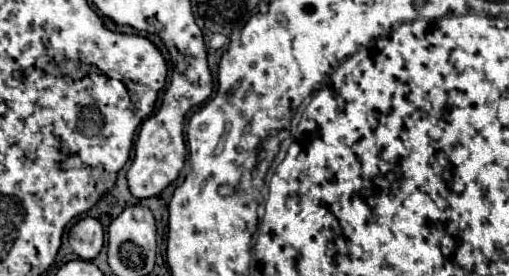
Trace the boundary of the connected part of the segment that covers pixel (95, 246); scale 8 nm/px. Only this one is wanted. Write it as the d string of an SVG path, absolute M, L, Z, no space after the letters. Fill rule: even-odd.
M85 217L69 229L69 243L81 259L95 259L103 249L103 227L97 219Z

